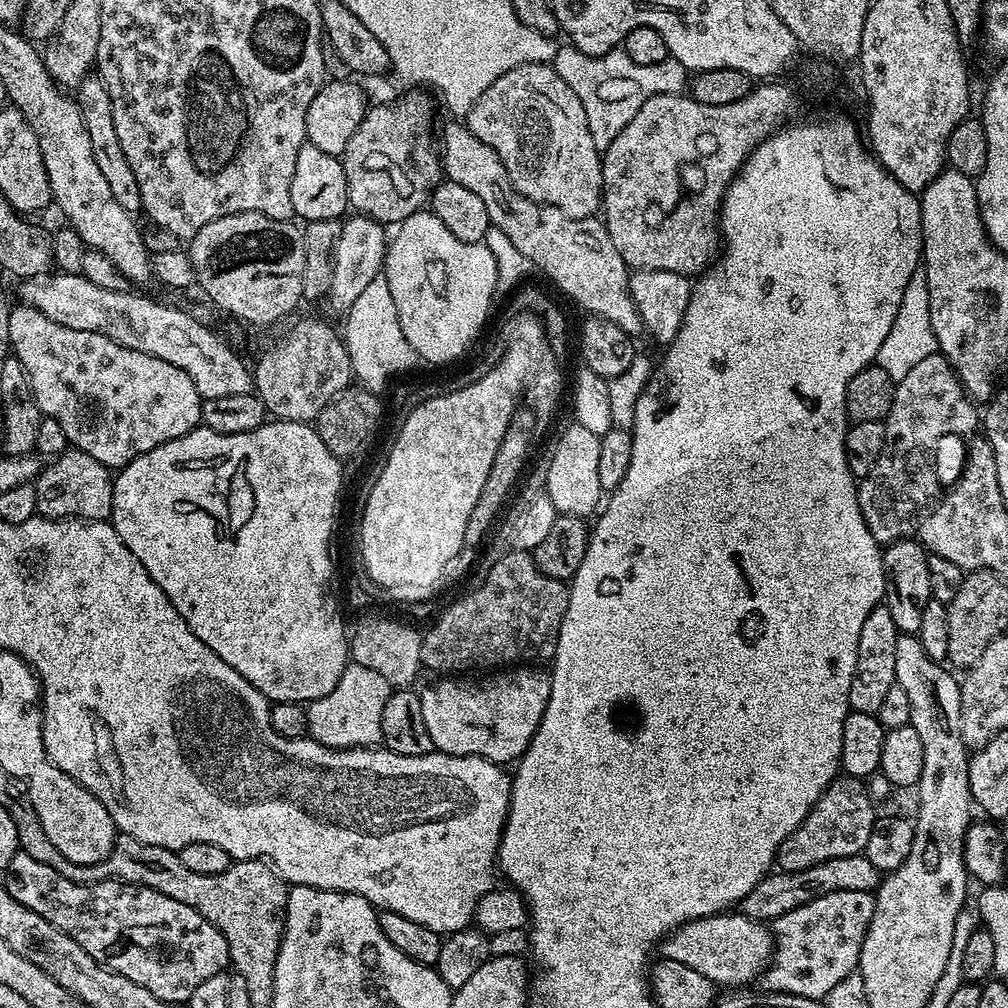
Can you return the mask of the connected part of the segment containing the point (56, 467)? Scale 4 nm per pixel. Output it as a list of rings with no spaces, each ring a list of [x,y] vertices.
[[[69,450],[55,457],[47,463],[36,477],[36,510],[41,516],[47,516],[49,520],[66,520],[79,518],[82,520],[107,521],[112,515],[112,485],[113,473],[98,458],[90,458],[90,454]]]

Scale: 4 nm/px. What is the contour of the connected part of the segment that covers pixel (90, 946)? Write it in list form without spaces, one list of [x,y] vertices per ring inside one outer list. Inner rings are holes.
[[[21,851],[10,858],[10,866],[3,876],[2,886],[14,899],[22,902],[22,906],[42,914],[46,922],[74,938],[74,942],[78,942],[78,946],[82,946],[82,950],[86,950],[86,954],[102,966],[122,974],[122,978],[130,978],[130,982],[138,982],[138,986],[146,986],[154,998],[183,1005],[190,994],[206,982],[206,978],[221,975],[224,967],[229,967],[228,943],[217,928],[190,906],[174,902],[174,898],[166,898],[166,894],[158,894],[158,890],[143,888],[141,884],[129,884],[119,878],[99,880],[97,884],[76,884],[58,874],[54,866],[37,862],[35,858],[30,858],[30,854]]]

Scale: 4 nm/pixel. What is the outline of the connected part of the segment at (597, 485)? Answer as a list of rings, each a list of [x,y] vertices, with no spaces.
[[[576,421],[569,424],[557,438],[552,458],[547,461],[545,489],[557,513],[586,518],[597,511],[603,495],[601,483],[598,481],[600,437],[584,429]]]

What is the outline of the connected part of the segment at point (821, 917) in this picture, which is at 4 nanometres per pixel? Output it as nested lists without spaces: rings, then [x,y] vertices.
[[[834,890],[830,894],[822,894],[822,898],[814,898],[794,910],[771,921],[770,931],[774,937],[774,951],[771,961],[762,973],[762,981],[769,993],[782,992],[786,996],[801,996],[811,1000],[823,1001],[842,978],[857,971],[862,954],[862,942],[866,938],[868,923],[878,912],[878,900],[872,892],[862,890]]]

